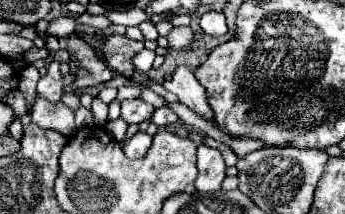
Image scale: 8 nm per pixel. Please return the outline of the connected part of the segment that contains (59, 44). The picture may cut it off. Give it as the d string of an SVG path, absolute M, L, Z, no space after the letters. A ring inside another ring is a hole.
M48 35L44 41L50 51L66 49L70 53L70 57L76 65L76 75L78 75L78 79L74 81L76 87L100 85L100 83L106 83L112 79L112 71L100 57L100 53L90 43L86 43L82 37L78 37L78 35L70 35L70 37Z

